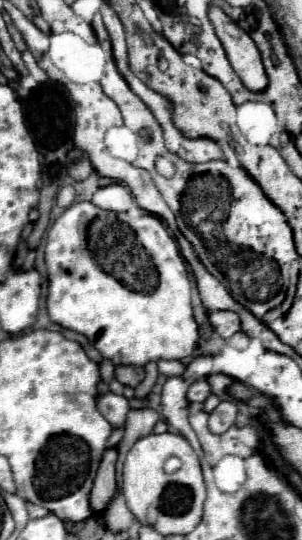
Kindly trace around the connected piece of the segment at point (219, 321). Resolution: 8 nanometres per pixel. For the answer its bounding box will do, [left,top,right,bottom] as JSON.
[210,311,240,339]

